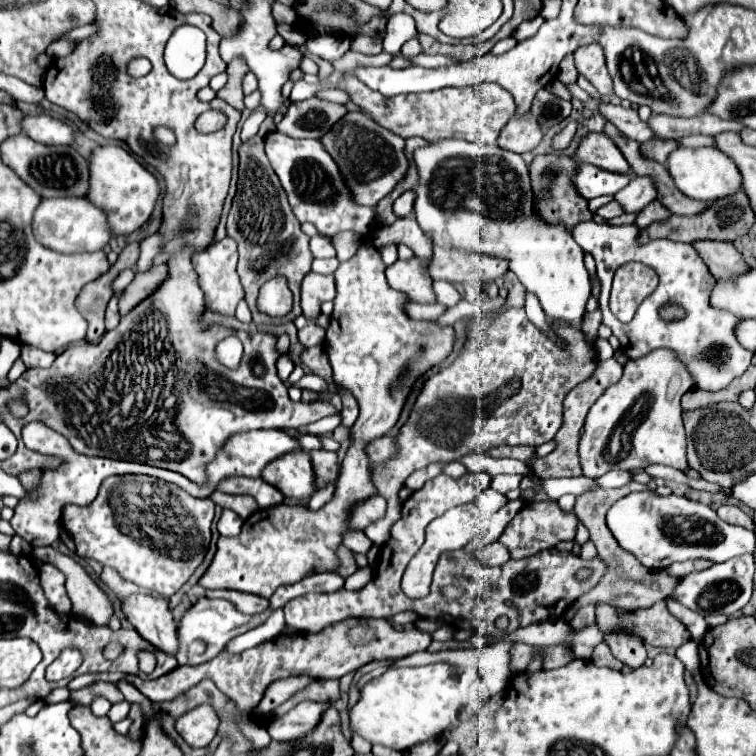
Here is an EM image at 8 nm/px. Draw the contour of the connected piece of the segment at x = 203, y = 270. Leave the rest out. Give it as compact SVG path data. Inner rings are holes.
M229 237L213 243L207 251L193 257L193 265L207 297L207 309L233 315L237 303L243 299L243 287L235 271L237 243L233 243Z

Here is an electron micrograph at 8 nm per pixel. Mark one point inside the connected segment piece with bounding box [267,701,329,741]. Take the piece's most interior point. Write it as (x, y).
(299, 721)

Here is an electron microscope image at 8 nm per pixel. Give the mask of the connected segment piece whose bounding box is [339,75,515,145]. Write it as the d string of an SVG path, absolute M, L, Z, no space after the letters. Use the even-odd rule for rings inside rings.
M345 75L339 83L339 89L343 89L351 103L361 107L365 115L369 115L375 123L389 129L391 133L407 139L407 133L411 137L419 135L427 141L433 139L465 139L465 141L479 141L493 145L497 141L497 135L501 127L515 115L515 103L513 97L493 83L485 83L479 87L447 87L431 93L409 93L409 95L395 95L385 97L377 91L371 91L365 83L361 83L355 75Z

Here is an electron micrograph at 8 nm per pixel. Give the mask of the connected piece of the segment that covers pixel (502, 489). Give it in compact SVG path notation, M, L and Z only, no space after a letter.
M497 475L497 477L493 477L493 481L491 481L491 489L499 491L499 493L507 493L507 491L511 491L511 489L517 489L521 479L523 479L521 475Z

